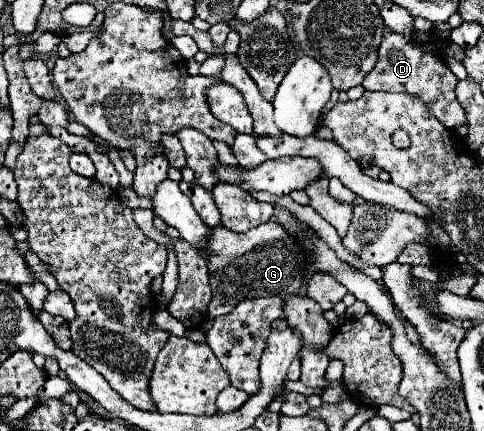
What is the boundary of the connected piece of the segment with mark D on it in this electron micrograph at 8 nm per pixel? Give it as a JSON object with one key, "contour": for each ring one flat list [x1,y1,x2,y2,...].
{"contour":[[388,28,384,30,384,38,378,50,378,62,362,82,364,90,406,92,412,98,420,98,434,114,434,118,450,130,464,126,468,122,466,112,460,106,454,92,456,84,458,84,458,78,450,72,450,68,444,62,440,62,440,58,432,58,432,54,422,54,422,50,416,50,416,46,412,46,410,42,404,42,404,38,400,38,398,34,392,34]]}

